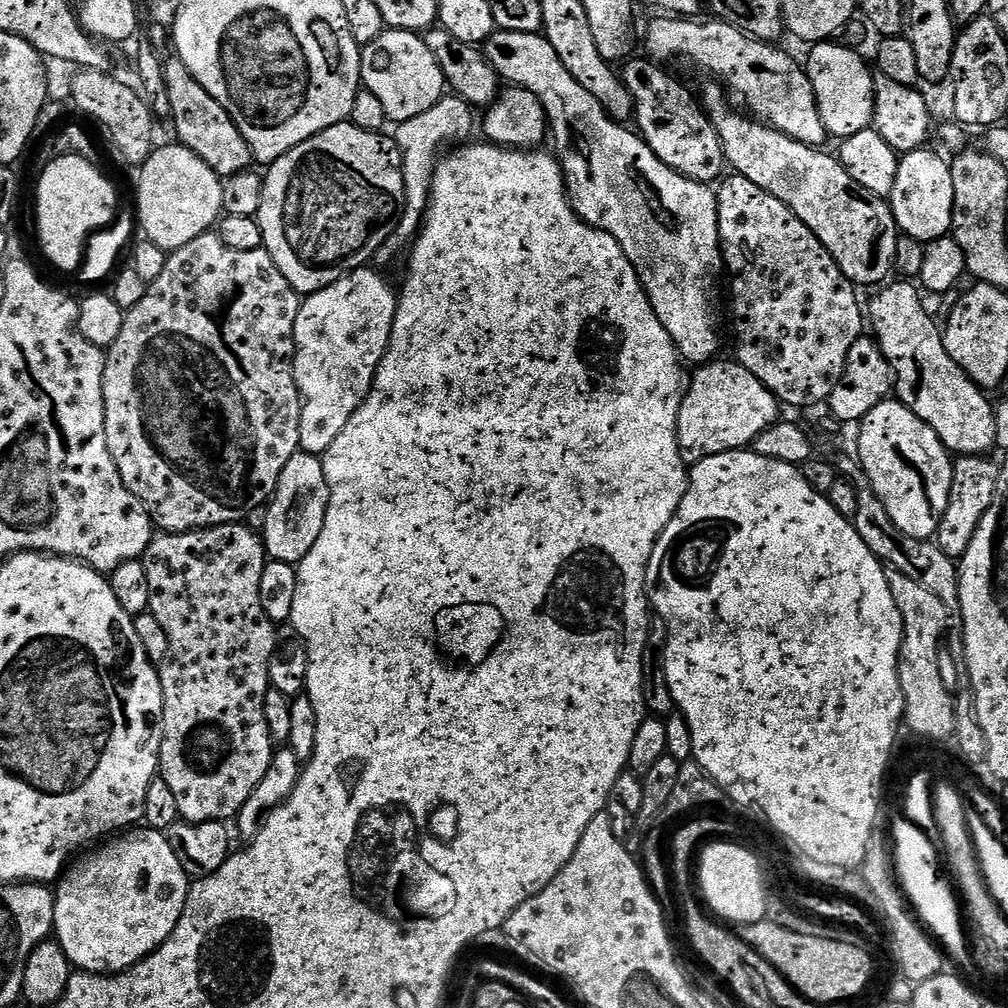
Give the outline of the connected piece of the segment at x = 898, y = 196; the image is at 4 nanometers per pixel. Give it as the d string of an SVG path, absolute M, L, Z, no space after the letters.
M922 147L913 152L903 153L900 156L898 178L894 178L894 190L890 197L897 229L903 235L925 242L949 235L952 231L952 219L954 218L954 181L951 178L952 165L947 159L944 161L938 153L928 151L927 147Z

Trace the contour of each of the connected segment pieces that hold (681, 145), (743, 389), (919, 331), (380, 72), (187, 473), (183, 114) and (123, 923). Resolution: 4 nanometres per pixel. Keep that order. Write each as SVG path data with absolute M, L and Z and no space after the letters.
M634 56L626 60L620 73L623 84L630 91L631 97L634 98L636 112L634 120L640 126L640 128L638 127L639 133L644 137L650 148L654 150L655 156L675 172L700 183L715 183L713 181L721 174L723 168L726 168L726 161L716 127L703 109L703 105L678 79L670 76L662 69L665 67L650 58L638 57Z
M735 359L709 360L693 372L696 373L687 381L678 414L678 446L685 465L697 464L714 454L747 449L758 434L781 419L780 399Z
M896 282L881 287L880 292L872 300L872 305L867 305L866 316L873 328L874 339L880 346L880 353L886 358L888 370L892 373L894 381L894 396L911 412L918 414L922 422L926 422L938 434L949 453L961 456L983 456L991 453L996 448L996 410L993 401L988 401L985 389L971 380L964 371L950 358L944 348L942 328L939 323L932 321L930 313L924 309L920 301L922 292L915 283Z
M401 28L385 30L381 36L374 38L374 42L363 45L360 53L360 79L363 87L368 88L370 94L375 94L378 102L382 102L382 110L386 110L393 125L430 110L430 106L434 106L434 102L438 102L446 94L443 72L435 61L434 54L427 49L426 42L417 33L404 32Z
M209 230L203 232L198 238L194 238L194 242L186 242L186 246L182 246L177 252L169 252L166 266L162 266L162 274L158 274L158 278L154 278L154 282L149 284L146 294L142 298L142 302L138 302L138 306L125 311L124 321L122 322L122 334L118 334L118 338L113 342L112 347L107 349L104 357L106 446L110 446L110 458L114 458L114 466L118 466L118 474L122 474L122 482L126 486L126 490L130 490L130 494L134 494L134 498L138 498L142 502L142 506L146 506L153 525L159 531L194 532L197 528L213 528L214 526L222 526L223 524L235 524L243 521L250 514L250 510L264 508L268 501L272 499L278 486L278 478L282 474L282 470L286 470L286 462L290 462L290 458L294 458L294 454L301 451L300 391L294 382L294 370L292 369L292 356L296 353L294 322L298 318L298 310L300 309L301 303L301 293L293 290L290 282L286 282L286 278L282 278L282 270L278 270L278 266L274 266L274 258L270 258L270 254L264 247L258 250L230 250L230 246L226 246L226 242L222 242L219 234Z
M175 54L169 56L169 60L167 58L163 61L163 70L170 94L170 124L176 127L175 139L190 151L196 152L198 158L202 158L202 162L206 162L206 166L210 166L210 170L214 170L221 178L249 171L253 167L254 157L230 114L226 114L224 107L200 85L198 78L190 74L186 62L182 62Z
M140 826L135 830L125 831L123 834L109 839L107 842L101 843L99 847L92 851L84 854L89 854L89 856L81 855L79 859L61 875L58 883L55 885L54 939L57 944L62 946L62 950L66 954L66 958L71 962L73 969L81 972L97 972L100 976L107 976L117 972L124 972L127 968L133 968L135 964L147 958L151 952L157 952L166 942L166 938L170 938L170 934L174 934L174 926L178 926L178 918L182 918L182 910L186 906L190 877L182 866L182 862L178 862L178 857L174 855L174 850L170 850L170 842L168 841L167 835L147 826Z

